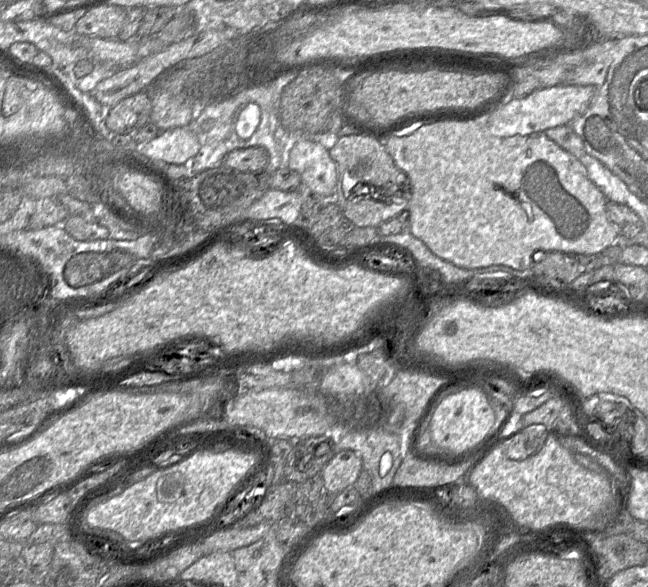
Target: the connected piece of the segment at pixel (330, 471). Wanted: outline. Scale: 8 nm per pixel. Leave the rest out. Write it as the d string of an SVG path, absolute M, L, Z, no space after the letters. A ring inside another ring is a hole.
M342 450L321 471L324 490L339 493L354 485L363 470L362 460L354 451Z

